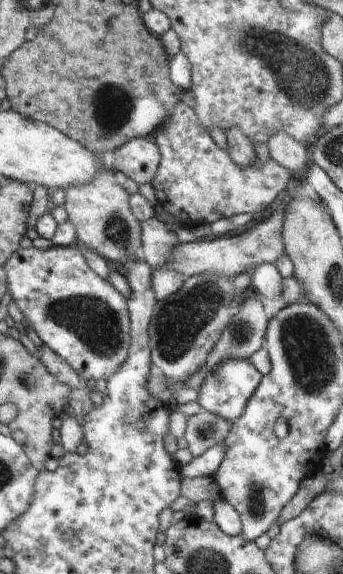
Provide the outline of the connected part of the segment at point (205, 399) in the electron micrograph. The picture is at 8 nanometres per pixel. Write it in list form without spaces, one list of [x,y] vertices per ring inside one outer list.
[[[249,359],[228,360],[224,365],[221,365],[221,368],[215,369],[214,373],[205,378],[199,388],[198,405],[203,410],[209,411],[232,425],[244,413],[246,404],[254,395],[262,378],[263,376],[250,363]]]

